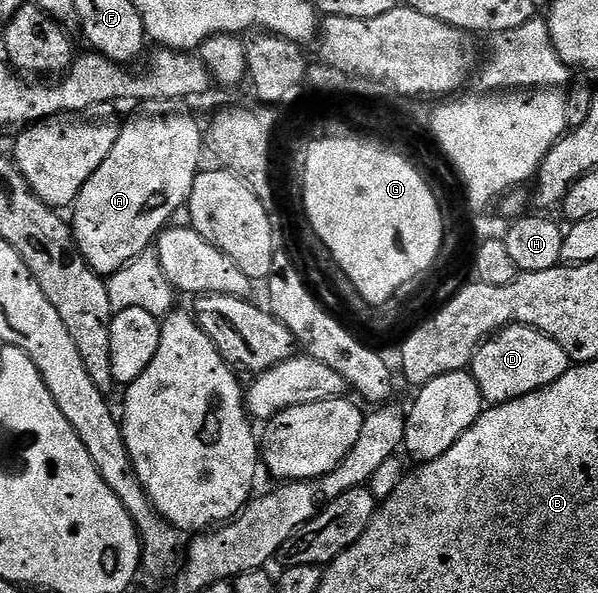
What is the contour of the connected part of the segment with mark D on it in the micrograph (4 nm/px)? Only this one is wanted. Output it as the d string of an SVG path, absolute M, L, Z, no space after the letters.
M511 325L479 347L468 370L474 376L476 385L480 385L483 400L497 405L552 385L552 381L559 379L571 365L564 349L560 349L556 341L531 327Z

